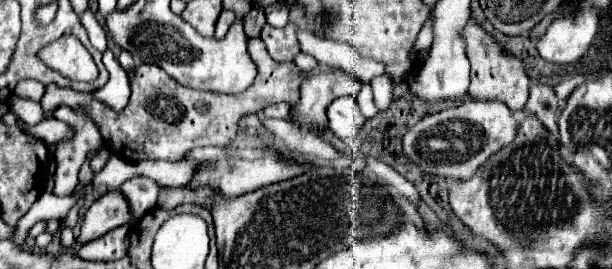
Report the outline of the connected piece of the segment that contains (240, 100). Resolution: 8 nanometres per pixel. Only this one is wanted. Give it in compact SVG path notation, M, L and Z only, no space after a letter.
M248 40L248 54L258 68L256 80L240 94L218 94L210 90L194 90L180 86L164 70L154 68L154 64L138 64L134 76L130 78L130 100L124 110L116 112L108 104L92 98L90 92L76 92L72 88L60 88L56 84L46 86L42 98L42 108L46 112L58 106L86 106L88 114L100 124L104 134L104 144L128 162L140 160L180 160L192 148L218 144L230 144L240 128L240 120L246 114L256 114L274 102L288 102L291 106L300 100L300 74L292 62L276 62L266 50L262 40Z

